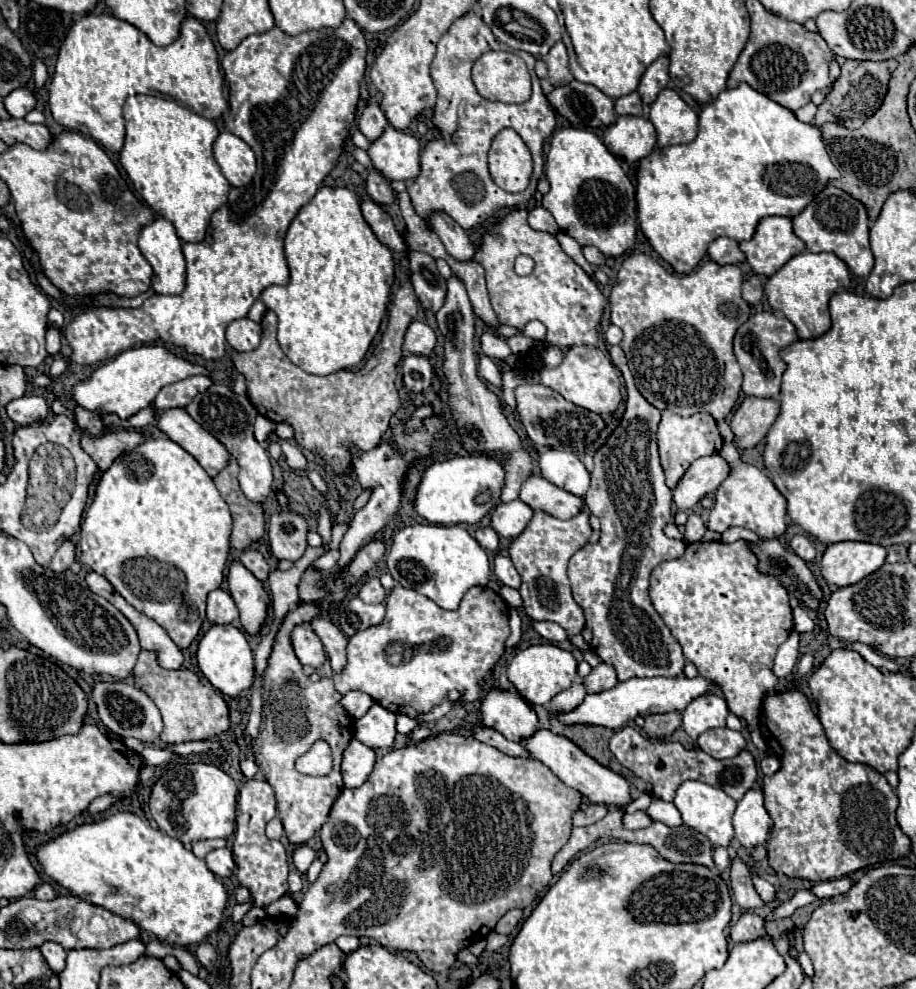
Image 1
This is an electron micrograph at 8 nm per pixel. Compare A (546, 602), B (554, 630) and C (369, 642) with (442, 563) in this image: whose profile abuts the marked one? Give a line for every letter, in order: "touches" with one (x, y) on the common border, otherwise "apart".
A: apart
B: apart
C: touches (434, 601)

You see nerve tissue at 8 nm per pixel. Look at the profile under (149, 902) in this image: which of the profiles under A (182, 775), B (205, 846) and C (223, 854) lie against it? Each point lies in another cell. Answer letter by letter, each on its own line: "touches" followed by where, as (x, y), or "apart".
A: touches (170, 835)
B: touches (193, 853)
C: touches (211, 871)

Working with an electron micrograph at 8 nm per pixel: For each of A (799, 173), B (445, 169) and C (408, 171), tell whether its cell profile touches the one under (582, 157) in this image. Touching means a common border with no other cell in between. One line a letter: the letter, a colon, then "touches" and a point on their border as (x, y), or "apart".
A: touches (636, 208)
B: touches (545, 151)
C: apart

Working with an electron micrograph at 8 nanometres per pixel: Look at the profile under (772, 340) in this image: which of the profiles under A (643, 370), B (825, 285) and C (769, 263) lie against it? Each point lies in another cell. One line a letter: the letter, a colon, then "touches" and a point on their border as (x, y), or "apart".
A: touches (735, 354)
B: touches (789, 321)
C: apart

